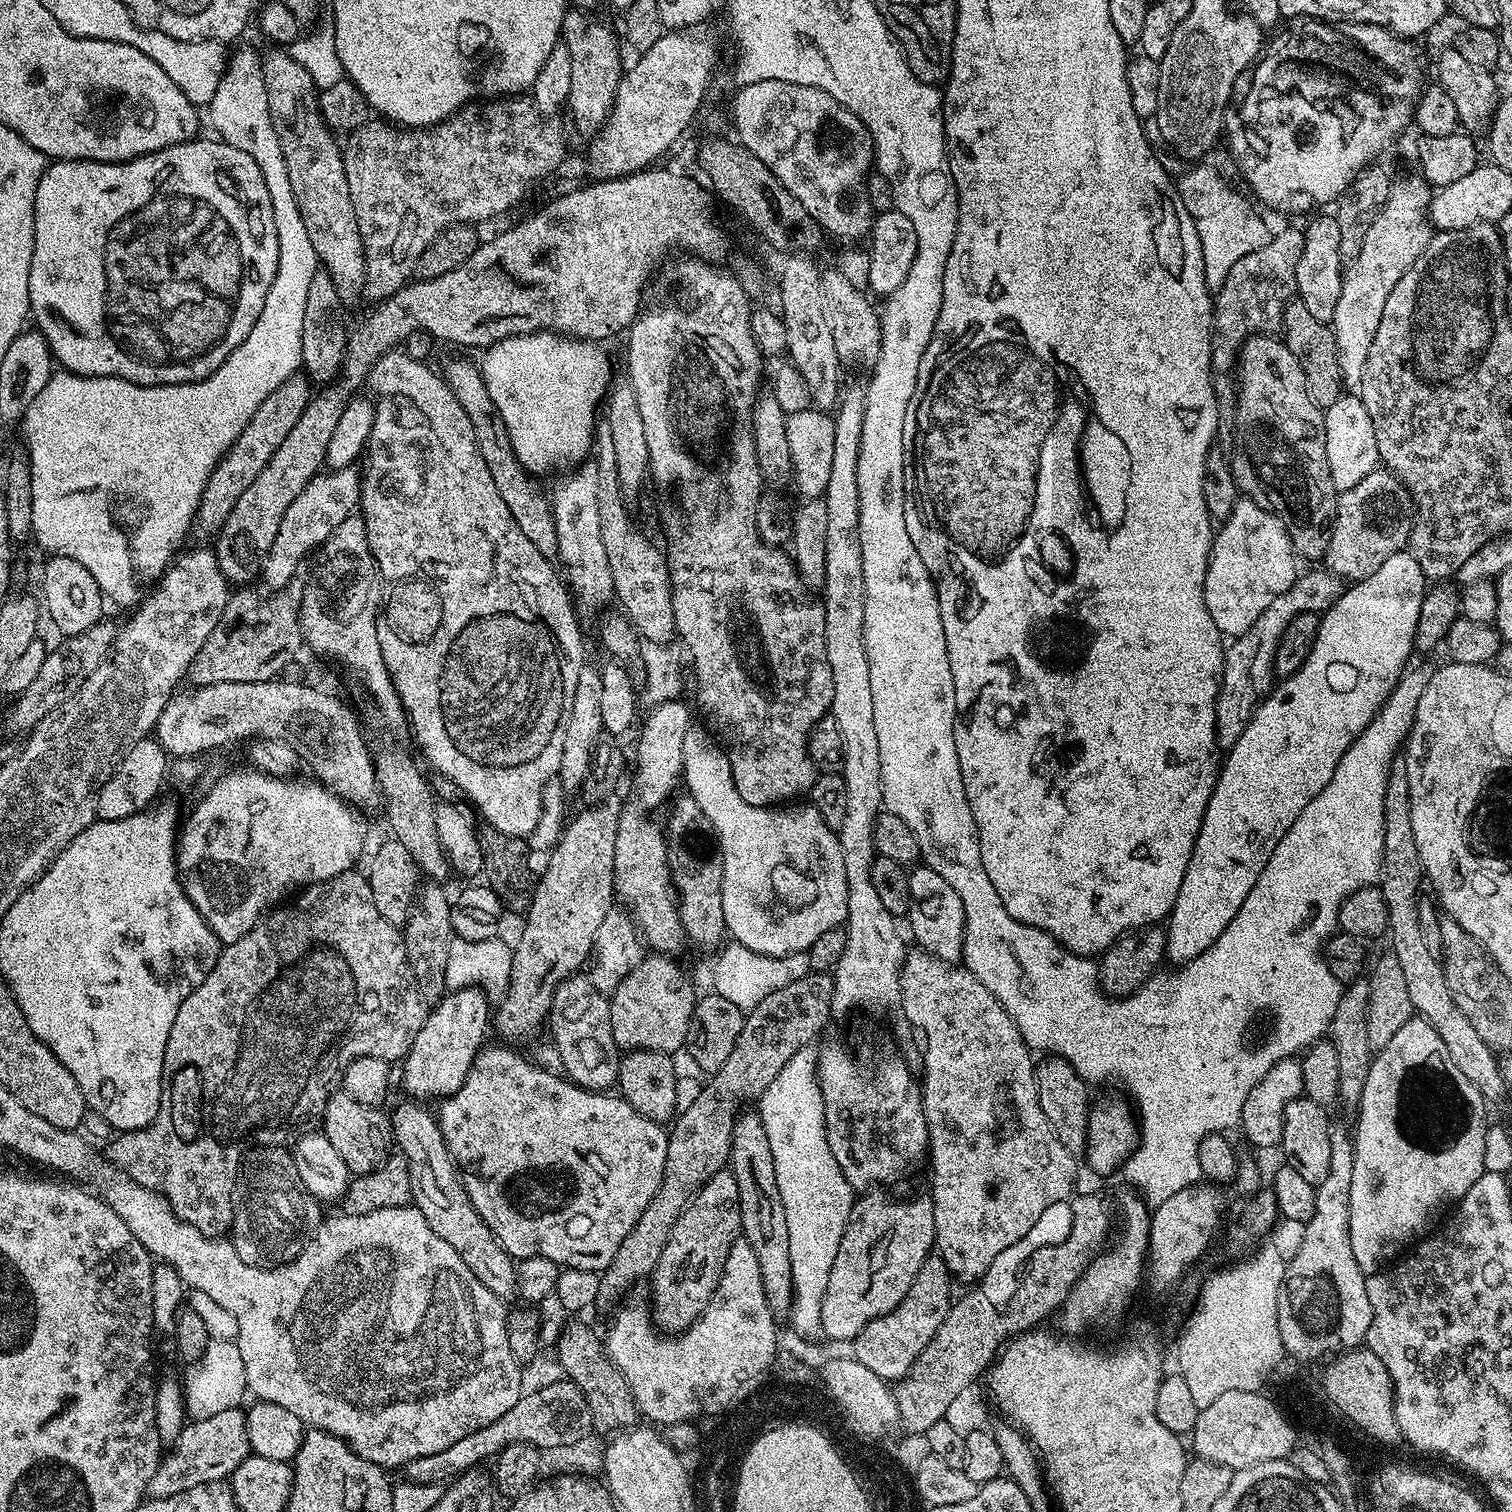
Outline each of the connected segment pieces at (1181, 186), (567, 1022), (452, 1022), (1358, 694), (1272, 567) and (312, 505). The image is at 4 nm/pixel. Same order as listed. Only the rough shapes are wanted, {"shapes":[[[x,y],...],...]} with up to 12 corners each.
{"shapes":[[[1212,168],[1176,184],[1209,289],[1270,231]],[[573,974],[546,1021],[563,1075],[589,1092],[616,1084],[622,1052],[609,997]],[[489,997],[435,1001],[402,1060],[413,1101],[464,1085],[490,1032]],[[1411,551],[1345,587],[1227,749],[1166,956],[1242,910],[1414,655]],[[1237,499],[1213,535],[1206,610],[1246,634],[1290,590],[1284,523]],[[355,467],[324,470],[290,502],[262,580],[272,590],[297,575],[357,511]]]}

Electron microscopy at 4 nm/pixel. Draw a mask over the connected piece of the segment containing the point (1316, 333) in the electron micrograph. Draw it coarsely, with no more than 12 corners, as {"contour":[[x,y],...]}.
{"contour":[[1300,299],[1284,311],[1282,339],[1306,378],[1310,402],[1342,395],[1331,327]]}

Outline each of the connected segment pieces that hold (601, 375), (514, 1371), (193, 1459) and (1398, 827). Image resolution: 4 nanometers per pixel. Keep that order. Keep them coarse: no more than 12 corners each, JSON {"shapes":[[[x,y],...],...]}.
{"shapes":[[[502,338],[479,365],[533,477],[593,451],[603,343]],[[102,1198],[237,1316],[249,1393],[385,1470],[520,1400],[508,1312],[416,1207],[259,1268]],[[240,1408],[185,1423],[147,1495],[227,1481],[248,1447]],[[1403,755],[1382,806],[1378,887],[1413,1009],[1487,1103],[1499,1059],[1446,986],[1424,937],[1422,869]]]}

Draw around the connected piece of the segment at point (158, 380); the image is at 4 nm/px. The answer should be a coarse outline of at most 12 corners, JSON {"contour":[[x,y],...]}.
{"contour":[[219,138],[56,160],[30,309],[75,376],[204,380],[278,270]]}

